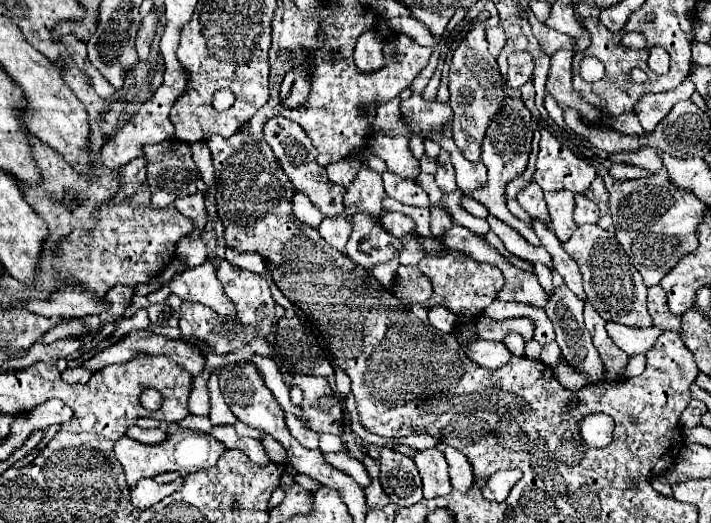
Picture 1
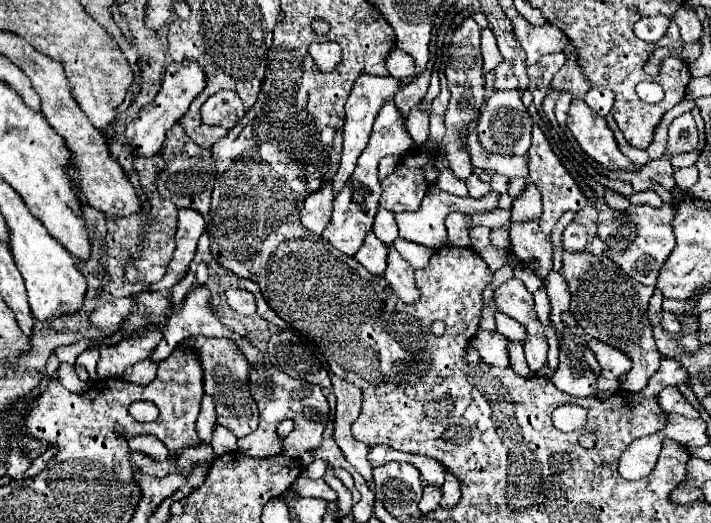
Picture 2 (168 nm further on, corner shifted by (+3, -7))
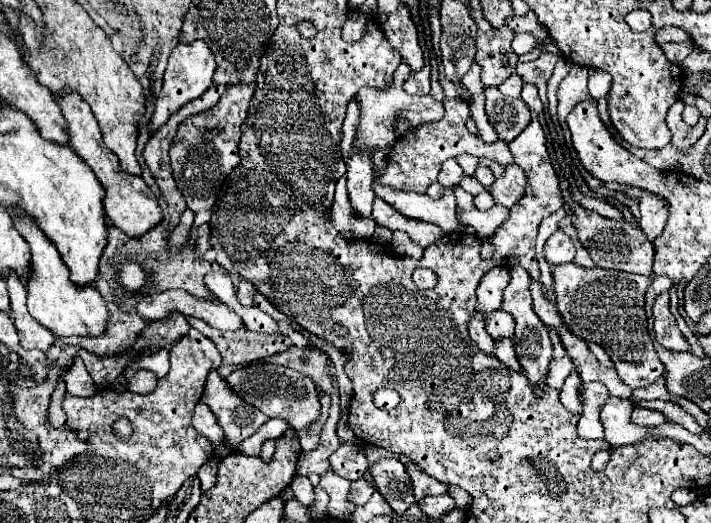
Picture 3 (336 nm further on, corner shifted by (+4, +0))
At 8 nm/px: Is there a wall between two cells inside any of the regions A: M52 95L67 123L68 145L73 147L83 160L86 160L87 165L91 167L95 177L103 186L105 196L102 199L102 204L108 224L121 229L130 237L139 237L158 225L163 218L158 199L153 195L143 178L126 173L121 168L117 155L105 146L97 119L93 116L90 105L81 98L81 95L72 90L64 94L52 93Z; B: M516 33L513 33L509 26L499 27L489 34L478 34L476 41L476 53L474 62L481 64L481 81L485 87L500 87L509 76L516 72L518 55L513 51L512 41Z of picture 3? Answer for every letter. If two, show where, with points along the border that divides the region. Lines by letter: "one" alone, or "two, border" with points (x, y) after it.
A: one
B: one

